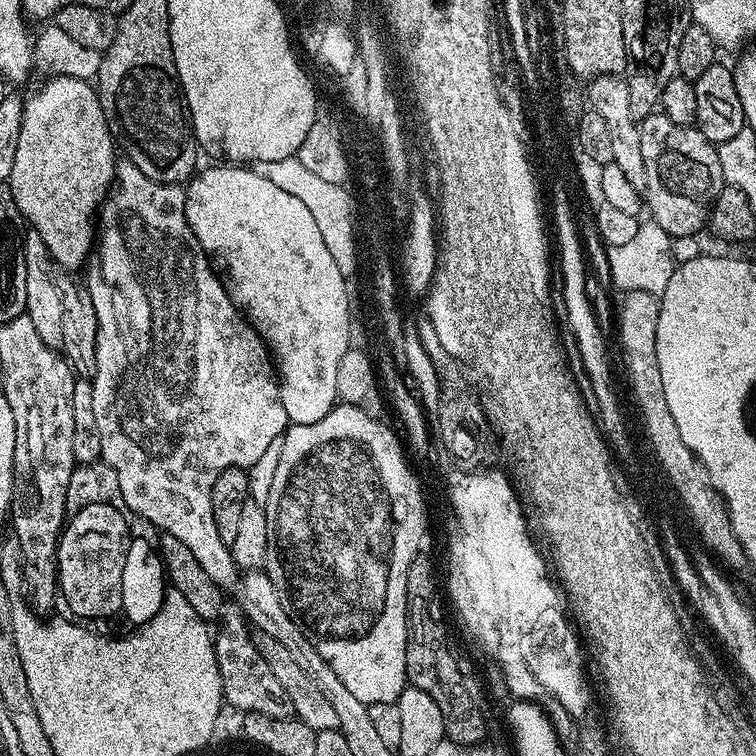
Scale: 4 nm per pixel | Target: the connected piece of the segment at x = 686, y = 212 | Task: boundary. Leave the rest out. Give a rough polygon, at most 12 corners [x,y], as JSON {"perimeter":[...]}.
{"perimeter":[[663,112],[639,121],[651,219],[673,238],[708,223],[717,145]]}

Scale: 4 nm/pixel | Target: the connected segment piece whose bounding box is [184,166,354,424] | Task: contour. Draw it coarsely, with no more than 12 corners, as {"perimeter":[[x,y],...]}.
{"perimeter":[[251,167],[184,201],[292,424],[338,403],[349,281]]}

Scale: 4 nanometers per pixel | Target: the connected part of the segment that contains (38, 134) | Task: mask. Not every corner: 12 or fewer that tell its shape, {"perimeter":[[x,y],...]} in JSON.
{"perimeter":[[89,81],[24,104],[12,193],[64,270],[85,267],[118,144]]}

